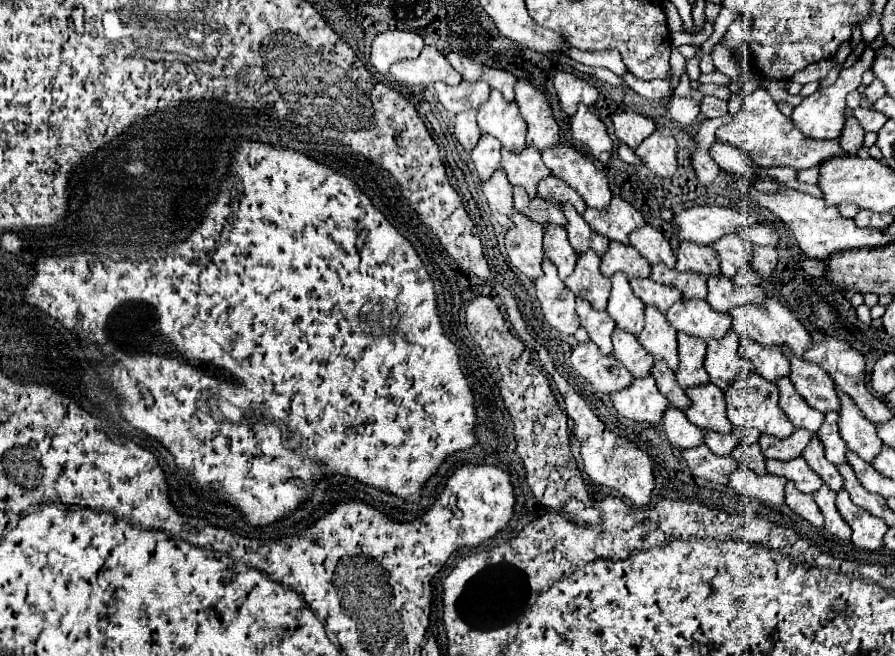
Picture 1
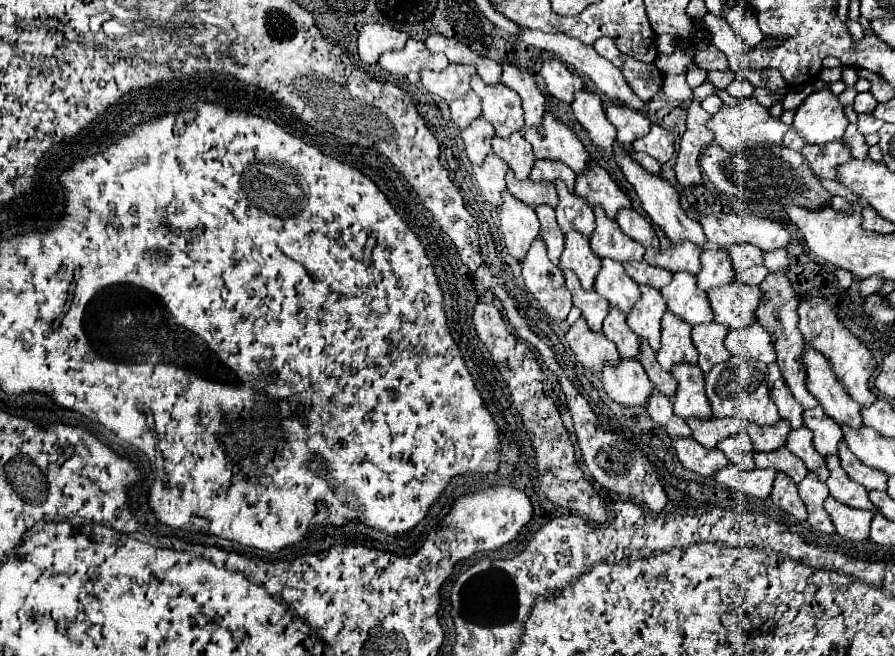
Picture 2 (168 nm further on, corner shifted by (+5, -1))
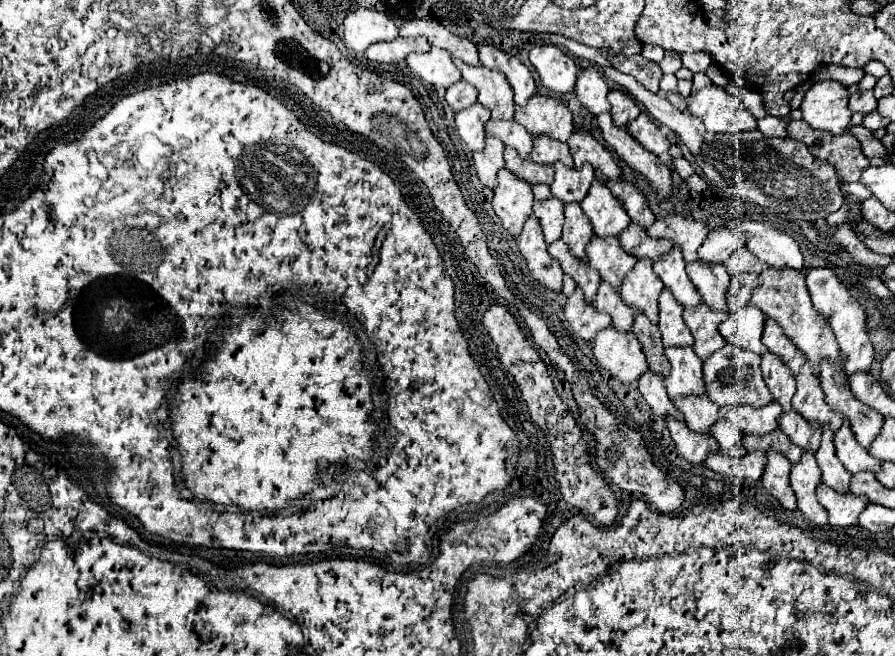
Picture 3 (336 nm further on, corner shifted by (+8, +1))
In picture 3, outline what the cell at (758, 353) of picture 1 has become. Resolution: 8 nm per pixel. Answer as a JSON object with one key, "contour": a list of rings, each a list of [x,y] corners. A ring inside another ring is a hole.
{"contour":[[[744,307],[728,315],[726,321],[720,323],[720,335],[734,345],[750,349],[758,355],[766,353],[768,349],[762,345],[762,329],[764,329],[764,313],[758,307]]]}

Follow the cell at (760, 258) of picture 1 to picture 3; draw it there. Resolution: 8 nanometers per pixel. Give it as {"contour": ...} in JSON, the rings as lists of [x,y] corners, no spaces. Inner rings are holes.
{"contour":[[[766,319],[762,343],[768,347],[768,351],[780,355],[782,361],[792,369],[792,373],[800,371],[800,365],[804,363],[804,355],[796,351],[796,345],[784,335],[784,331],[780,331],[780,327],[772,319]]]}

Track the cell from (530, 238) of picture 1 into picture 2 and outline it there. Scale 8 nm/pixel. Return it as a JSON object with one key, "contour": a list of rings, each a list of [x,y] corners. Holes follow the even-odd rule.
{"contour":[[[503,191],[499,217],[507,253],[513,259],[523,261],[531,243],[535,241],[535,237],[539,237],[539,219],[535,211],[529,205],[517,201],[509,191]]]}

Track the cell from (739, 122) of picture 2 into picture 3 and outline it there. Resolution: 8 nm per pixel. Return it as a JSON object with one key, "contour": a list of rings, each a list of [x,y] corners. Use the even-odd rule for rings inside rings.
{"contour":[[[708,85],[692,93],[688,99],[688,111],[700,117],[708,131],[714,133],[738,133],[756,129],[756,119],[744,107],[742,99],[730,95],[724,87]]]}

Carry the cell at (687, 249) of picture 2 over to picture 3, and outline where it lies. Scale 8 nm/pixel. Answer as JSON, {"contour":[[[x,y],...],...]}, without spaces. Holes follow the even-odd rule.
{"contour":[[[682,215],[660,217],[652,223],[652,227],[648,227],[650,237],[656,237],[656,239],[666,237],[666,239],[672,239],[674,245],[680,245],[686,263],[692,263],[698,259],[696,251],[704,243],[708,233],[710,229],[706,223],[700,223]]]}

